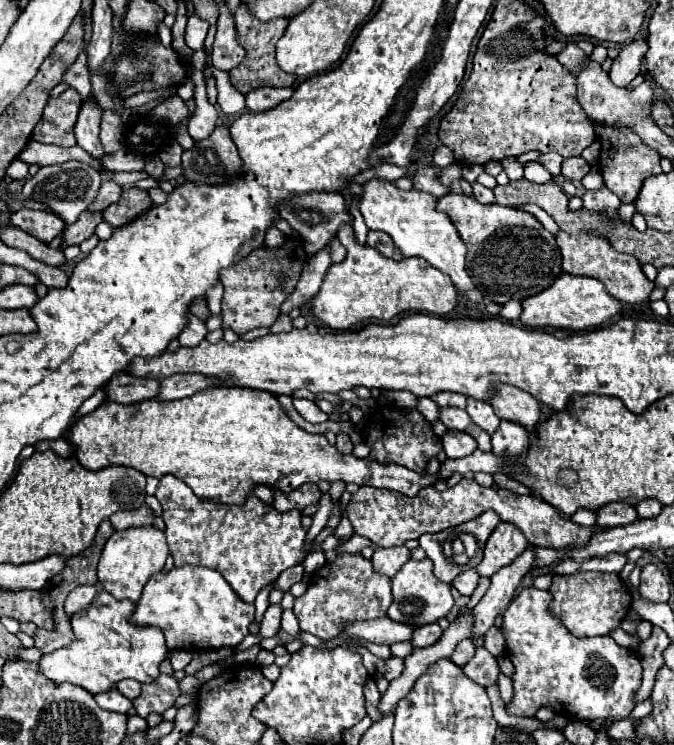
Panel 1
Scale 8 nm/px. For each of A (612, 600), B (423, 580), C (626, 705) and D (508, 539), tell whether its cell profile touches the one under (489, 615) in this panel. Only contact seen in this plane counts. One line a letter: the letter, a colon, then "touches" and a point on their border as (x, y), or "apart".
A: apart
B: apart
C: touches (510, 602)
D: touches (510, 562)

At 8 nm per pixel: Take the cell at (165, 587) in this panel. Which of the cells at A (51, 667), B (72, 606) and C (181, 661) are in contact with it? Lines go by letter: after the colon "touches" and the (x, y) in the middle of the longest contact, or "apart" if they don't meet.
A: touches (149, 625)
B: apart
C: touches (181, 649)

